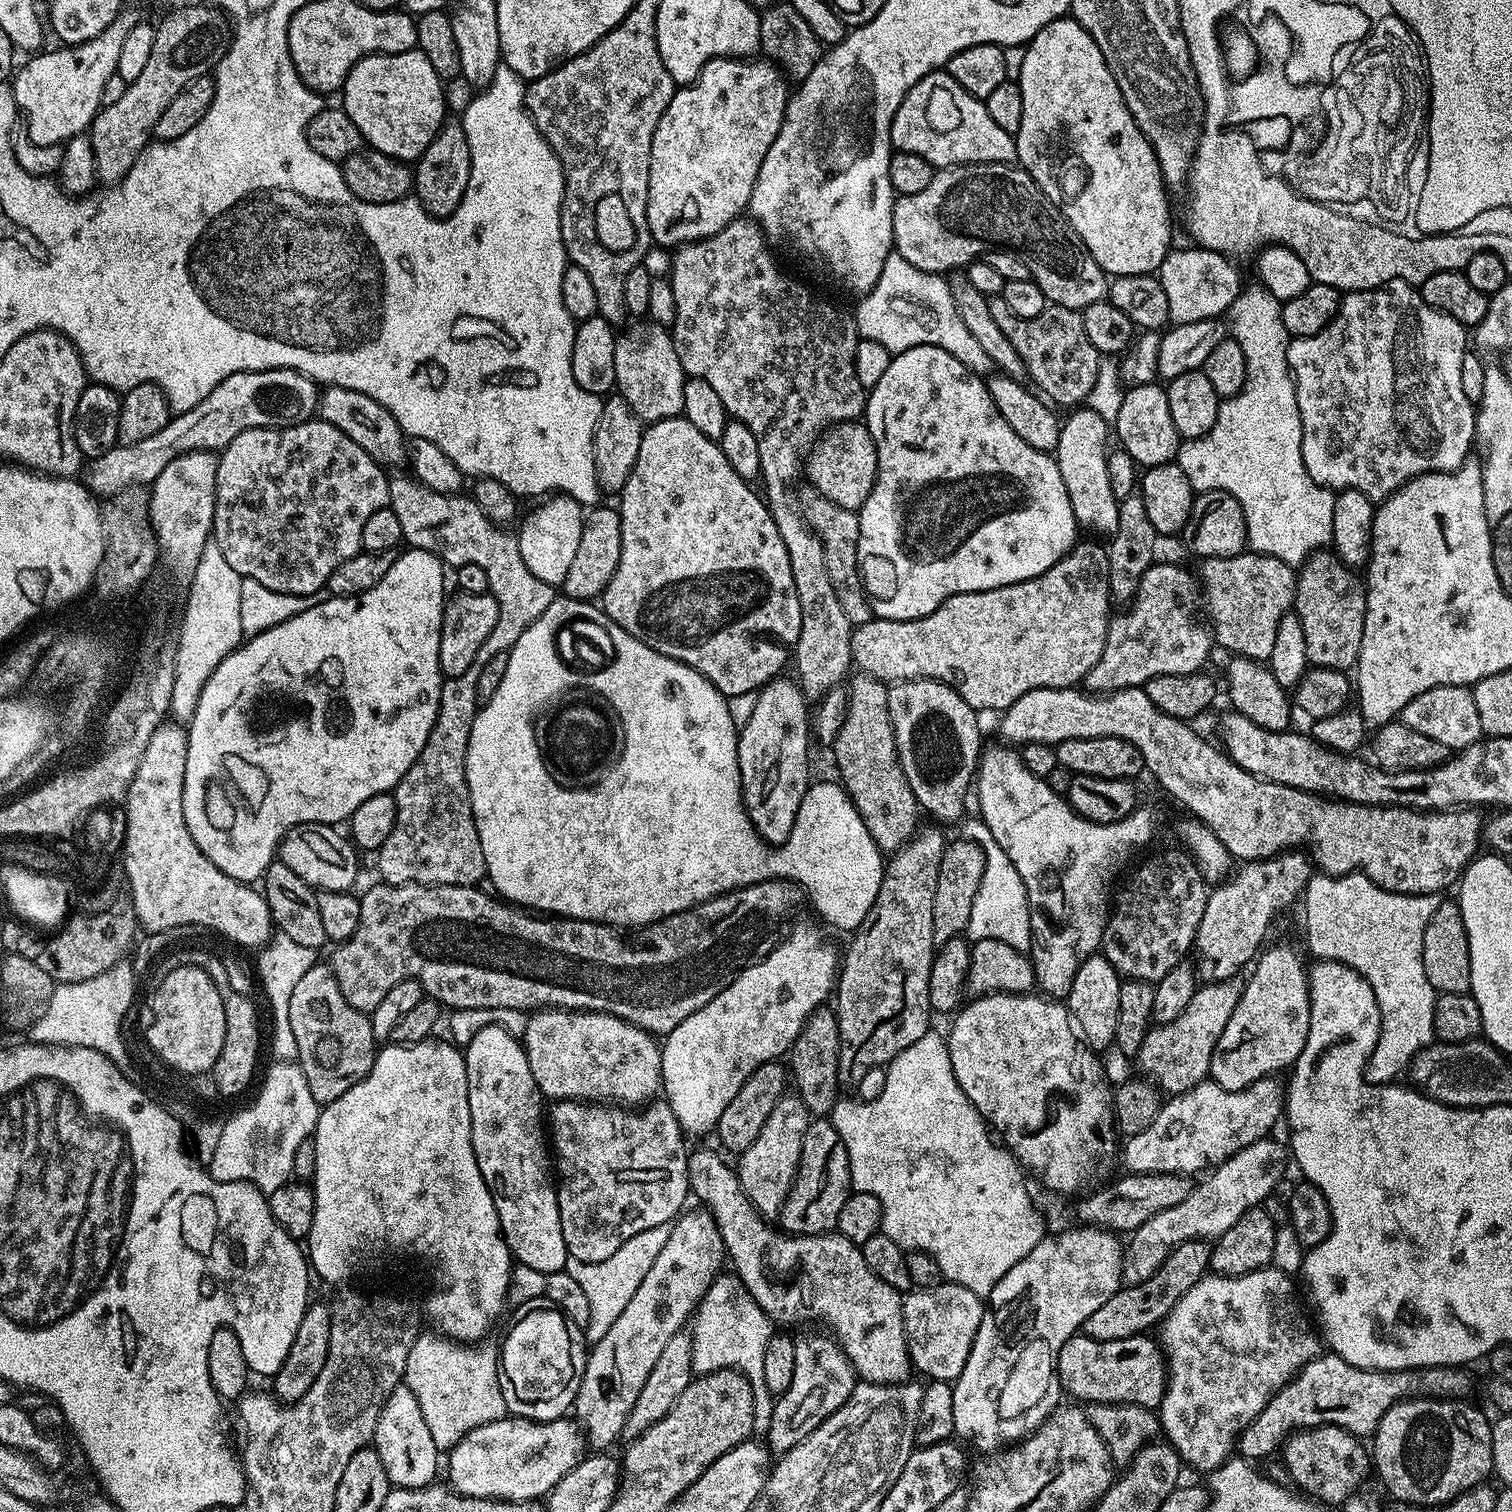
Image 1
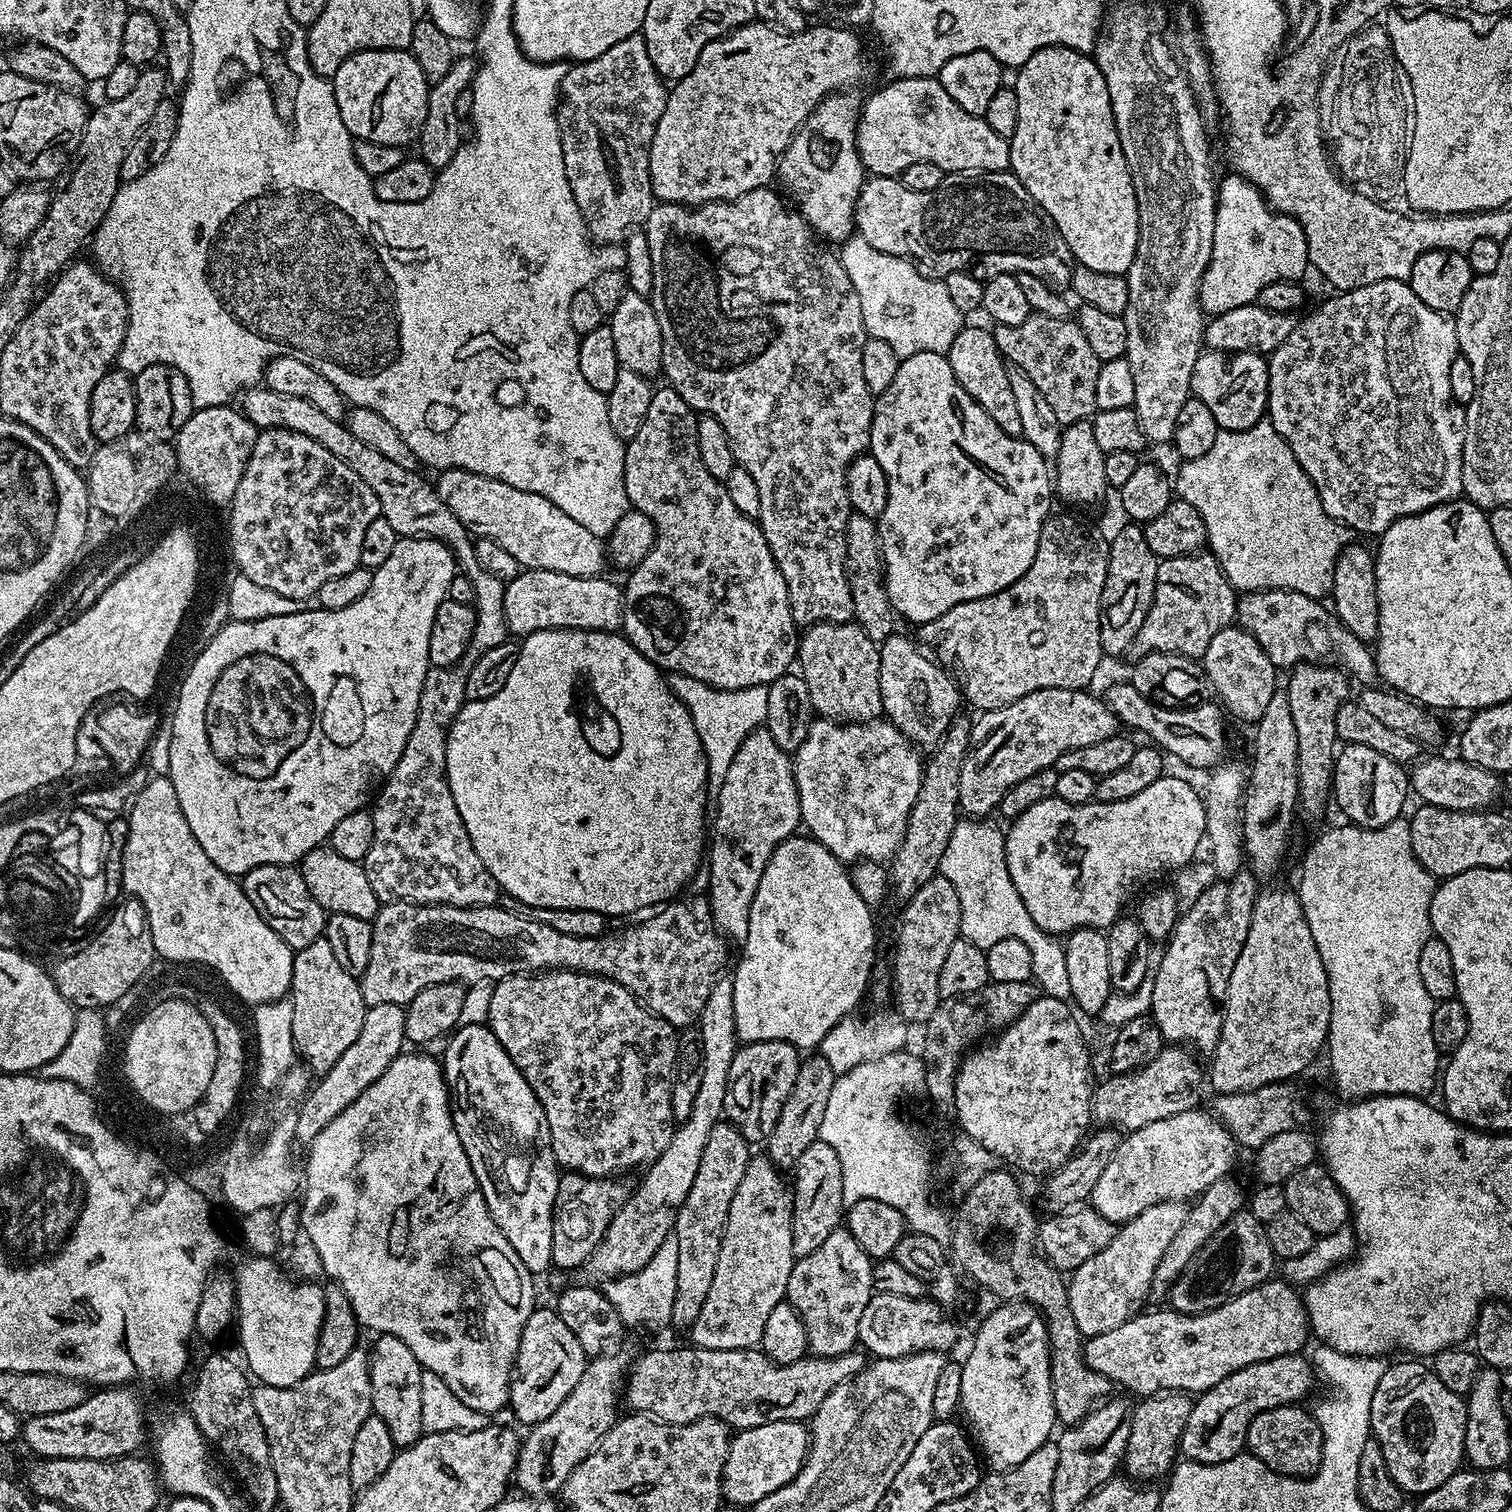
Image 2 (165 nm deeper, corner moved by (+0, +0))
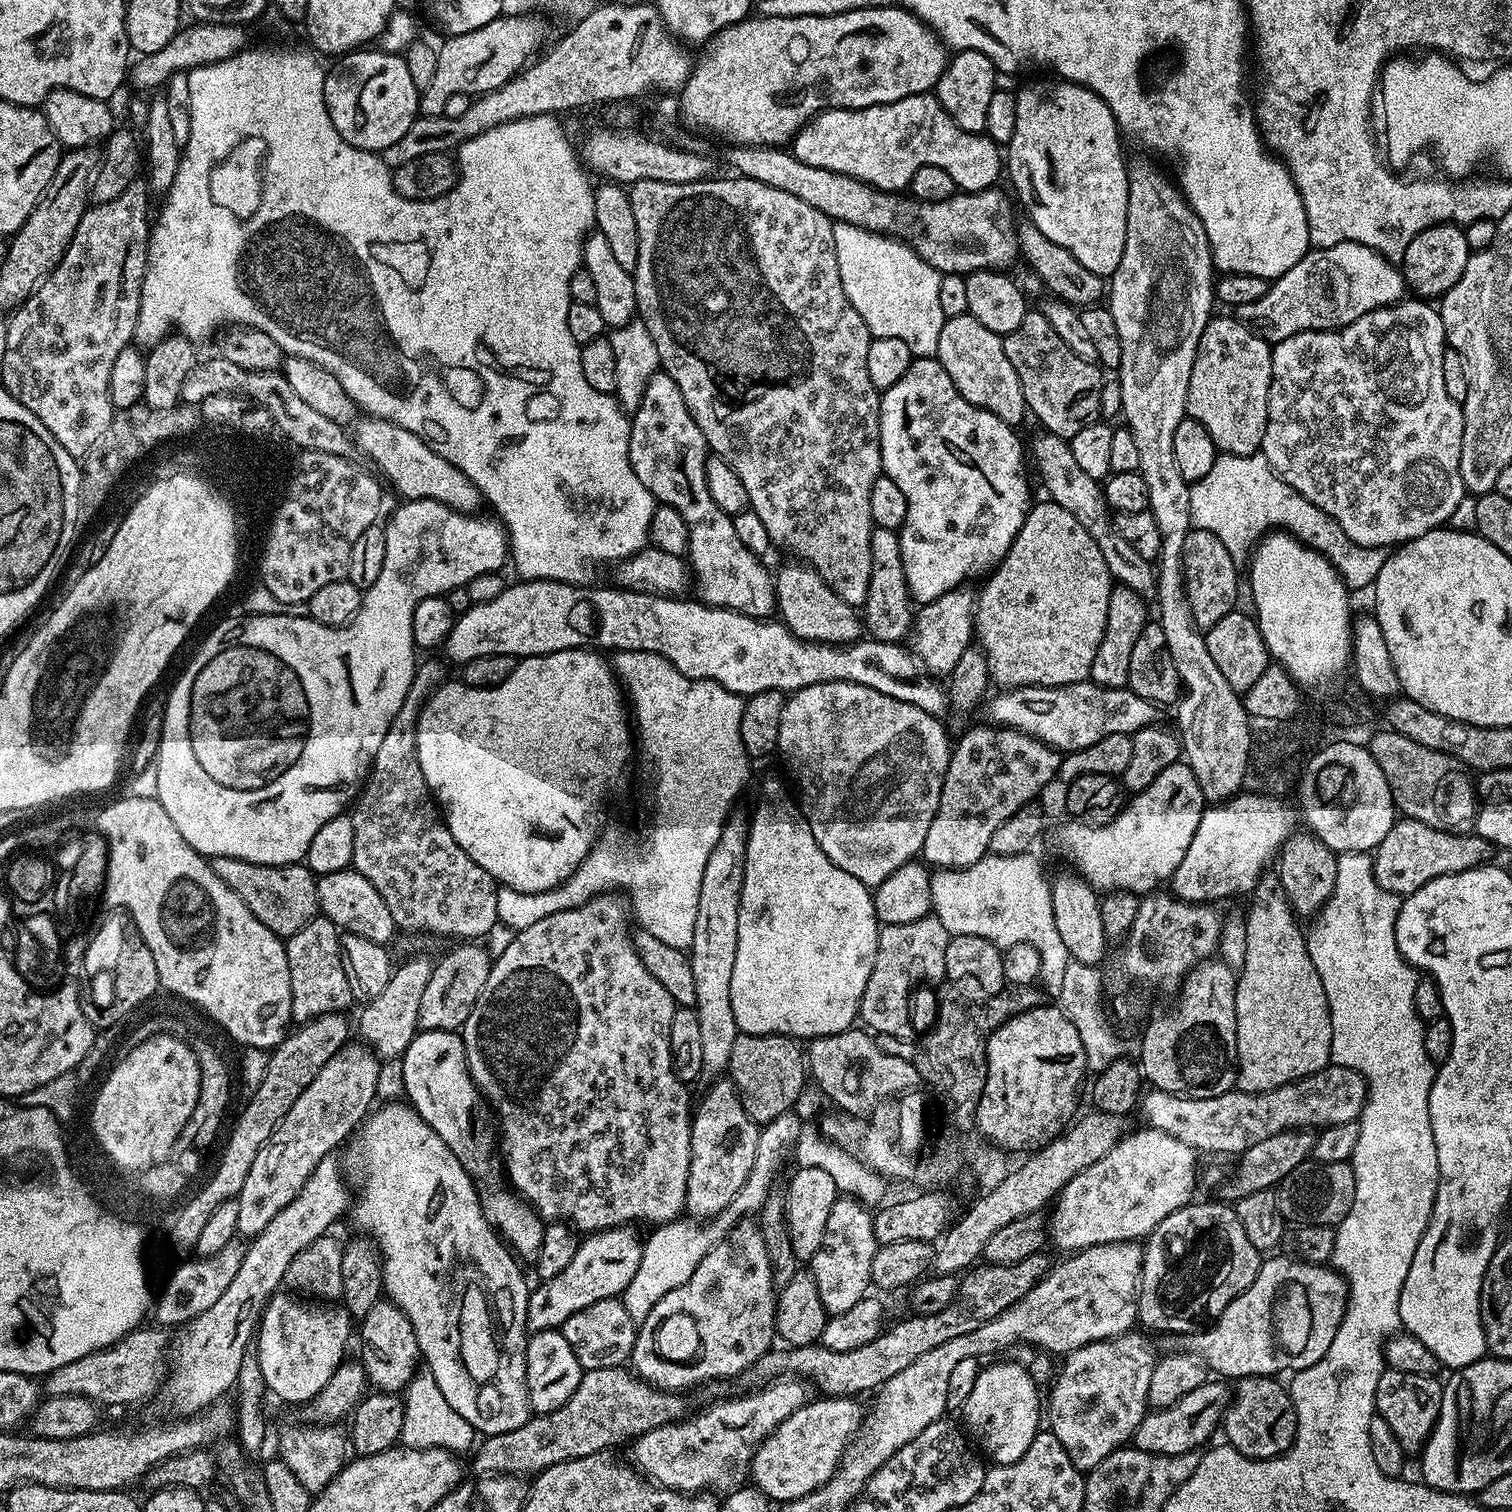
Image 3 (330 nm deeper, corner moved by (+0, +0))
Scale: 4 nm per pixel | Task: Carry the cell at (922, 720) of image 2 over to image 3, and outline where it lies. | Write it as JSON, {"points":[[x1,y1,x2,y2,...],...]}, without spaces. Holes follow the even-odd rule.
{"points":[[964,586,955,588,953,592,942,594,942,598,934,598,929,604,919,605,915,609,910,650,933,673,951,674,954,666,958,666,958,658,962,658,962,654,973,643,976,601,968,590]]}

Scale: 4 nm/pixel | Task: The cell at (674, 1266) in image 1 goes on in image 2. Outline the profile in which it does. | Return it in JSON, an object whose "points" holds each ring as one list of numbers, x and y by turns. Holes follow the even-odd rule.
{"points":[[609,1351,602,1356,591,1357,587,1361,578,1378,578,1386,570,1390,570,1394,564,1397,562,1406,550,1414,550,1418,537,1420,531,1425,528,1437,523,1437,522,1443,518,1448,516,1457,516,1470,514,1473,514,1484,521,1488,523,1495,527,1496,552,1496,563,1489,566,1478,574,1474,576,1467,586,1459,591,1452,596,1449,598,1442,616,1424,618,1413,622,1408,622,1385,626,1380,626,1373,630,1368,630,1356,624,1352]]}

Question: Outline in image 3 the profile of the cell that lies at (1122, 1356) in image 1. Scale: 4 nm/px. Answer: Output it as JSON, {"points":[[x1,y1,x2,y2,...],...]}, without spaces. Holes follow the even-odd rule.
{"points":[[1276,1254,1268,1259,1261,1263,1258,1278,1254,1278,1252,1285,1242,1294,1238,1294,1238,1298,1234,1298,1234,1302,1230,1302,1230,1306,1222,1310,1222,1314,1216,1317,1214,1323,1205,1327,1208,1328,1205,1332,1198,1333,1192,1340,1191,1347,1195,1355,1199,1356,1215,1375,1216,1372,1220,1375,1217,1377,1275,1377,1280,1374,1276,1372,1303,1372,1314,1366,1314,1362,1318,1362,1318,1358,1322,1358,1326,1350,1330,1350,1330,1342,1334,1342,1334,1334,1338,1334,1344,1311,1348,1309,1348,1283,1344,1277,1331,1266,1300,1264,1283,1254]]}

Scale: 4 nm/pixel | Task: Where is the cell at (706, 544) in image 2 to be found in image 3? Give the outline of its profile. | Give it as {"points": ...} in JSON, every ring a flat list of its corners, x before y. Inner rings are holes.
{"points":[[663,370,656,372,642,394,642,406,631,413,630,466,638,474,638,482,650,490,660,504,682,514,688,523,686,559,694,577,699,599,714,608,729,608,747,616,768,618,777,611,776,582,773,573,750,549,742,546,734,531,732,517,726,515,706,490,706,462,710,455,698,422,690,414,682,398,682,390,674,378]]}

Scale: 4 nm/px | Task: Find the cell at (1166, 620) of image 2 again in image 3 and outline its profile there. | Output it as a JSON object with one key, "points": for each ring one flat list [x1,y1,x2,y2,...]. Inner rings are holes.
{"points":[[1192,528,1184,543,1184,589,1186,598,1190,602,1192,617,1196,620,1196,627,1207,630,1214,626,1214,622,1226,618,1237,607,1236,591,1242,584,1236,581,1238,565,1230,558,1226,546,1201,528]]}

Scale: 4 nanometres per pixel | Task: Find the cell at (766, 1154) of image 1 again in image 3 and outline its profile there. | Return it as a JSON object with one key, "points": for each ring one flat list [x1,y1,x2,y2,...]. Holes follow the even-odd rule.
{"points":[[744,1219,734,1225,698,1262,698,1270,682,1286,670,1290,644,1320,639,1321,634,1350,630,1357,631,1371,656,1388,685,1390,703,1380,720,1380,723,1376,739,1377,762,1354,773,1351,776,1334,776,1298,771,1260,767,1254,759,1223]]}

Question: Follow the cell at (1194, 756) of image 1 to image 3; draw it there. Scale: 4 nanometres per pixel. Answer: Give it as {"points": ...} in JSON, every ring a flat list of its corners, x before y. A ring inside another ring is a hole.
{"points":[[991,722,983,723,978,725,977,728,970,729,957,744,955,741,954,747,951,749,948,757,948,769,942,782,942,794,938,798,938,810,934,814,934,822,930,822,930,830,926,830,926,842,922,849,923,863,936,870,942,868,965,868,974,862,978,862,982,857,989,855,990,834,994,834,994,830,998,830,998,826,1002,826,1002,822,1006,822,1006,818,1010,818,1010,814,1014,814,1014,810,1018,810,1023,804,1029,804,1030,801,1037,799,1041,795,1039,792,1052,779,1054,781,1057,779,1060,770,1061,753,1057,752,1055,748,1050,747,1049,744,1044,744,1030,734,1019,732,1017,728,1002,728]]}

